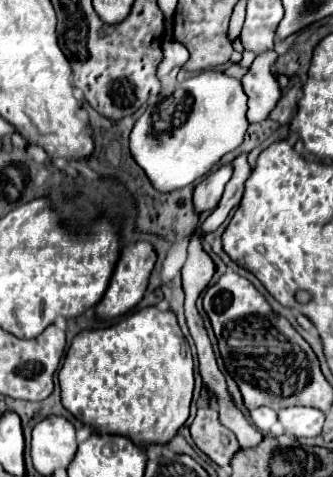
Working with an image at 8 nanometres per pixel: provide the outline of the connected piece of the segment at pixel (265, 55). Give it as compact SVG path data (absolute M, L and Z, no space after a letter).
M274 50L262 52L253 61L249 73L241 79L249 97L249 123L267 119L269 113L275 109L277 101L281 99L281 85L271 73L271 66L277 57Z

